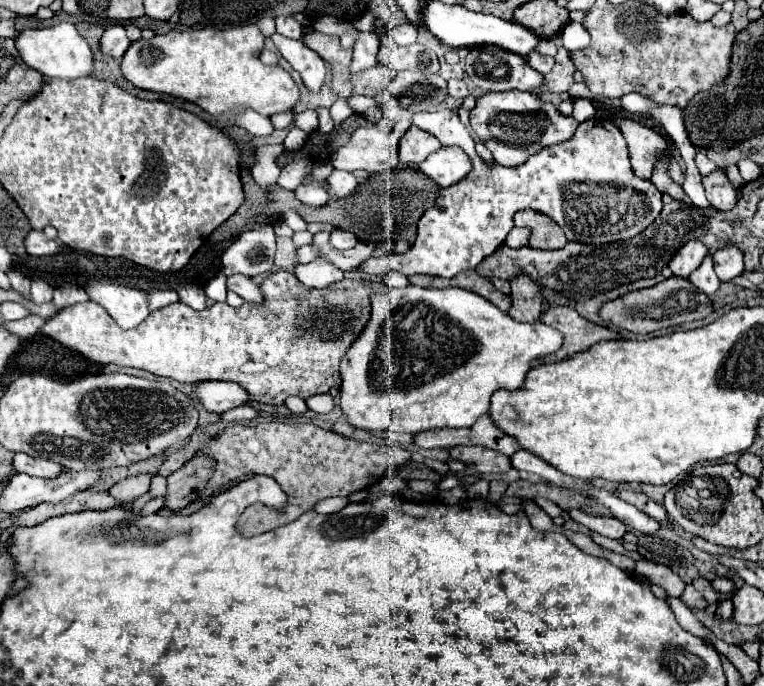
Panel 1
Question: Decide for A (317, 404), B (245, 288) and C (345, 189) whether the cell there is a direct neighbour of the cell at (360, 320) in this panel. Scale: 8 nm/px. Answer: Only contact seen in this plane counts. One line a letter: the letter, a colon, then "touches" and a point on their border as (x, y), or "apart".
A: touches (316, 394)
B: touches (261, 296)
C: apart

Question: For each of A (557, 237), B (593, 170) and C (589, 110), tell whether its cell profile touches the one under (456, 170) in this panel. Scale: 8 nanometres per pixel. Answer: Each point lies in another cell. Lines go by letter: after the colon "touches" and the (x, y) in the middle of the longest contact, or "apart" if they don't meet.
A: apart
B: touches (470, 161)
C: apart

